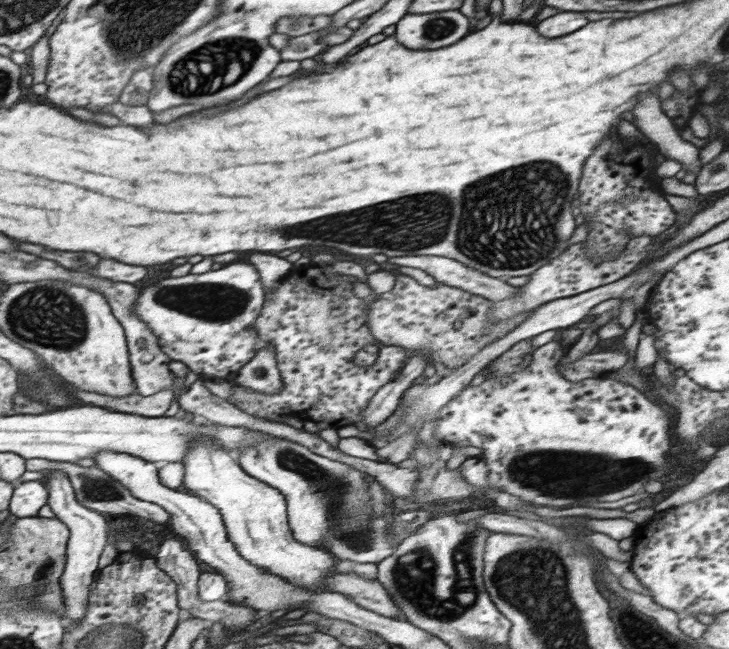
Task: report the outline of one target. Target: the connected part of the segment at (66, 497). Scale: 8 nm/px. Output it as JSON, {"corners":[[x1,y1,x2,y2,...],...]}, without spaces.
{"corners":[[51,470,43,478,49,489,48,504,55,511,57,518,69,525,71,536,68,542,68,562,62,576,63,597,66,600,65,626,70,623,81,623,90,610,91,588,96,582,101,554,107,546,107,520,97,511,83,506,71,486,69,475,61,470]]}

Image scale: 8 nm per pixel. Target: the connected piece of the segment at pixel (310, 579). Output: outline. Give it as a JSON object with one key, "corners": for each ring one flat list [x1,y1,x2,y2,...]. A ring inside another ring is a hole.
{"corners":[[201,435,195,439,182,463,186,468,185,488,219,508,225,519,229,540,235,543,237,551,246,560,305,590,311,590,309,586,315,584,315,580,325,572,327,575,334,572,333,564,337,559,333,554,321,548,302,545,294,539,286,516,284,494,245,472,236,455,215,443,213,437]]}

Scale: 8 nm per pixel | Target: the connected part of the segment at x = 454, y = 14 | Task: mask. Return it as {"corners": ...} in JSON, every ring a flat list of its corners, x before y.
{"corners":[[457,10,451,12,431,12,431,14,405,14,395,24,392,34,399,44,411,50,435,50,449,46,463,38,467,28,467,18]]}

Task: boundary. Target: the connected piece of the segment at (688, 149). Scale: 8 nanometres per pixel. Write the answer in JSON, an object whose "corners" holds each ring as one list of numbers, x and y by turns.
{"corners":[[657,94,643,96,643,100,635,104,635,112,631,114,633,114,635,128,646,136,649,143,656,145,658,154,679,162,681,169,687,174,699,172,701,163,697,159,698,148,681,139,671,119,659,110]]}

